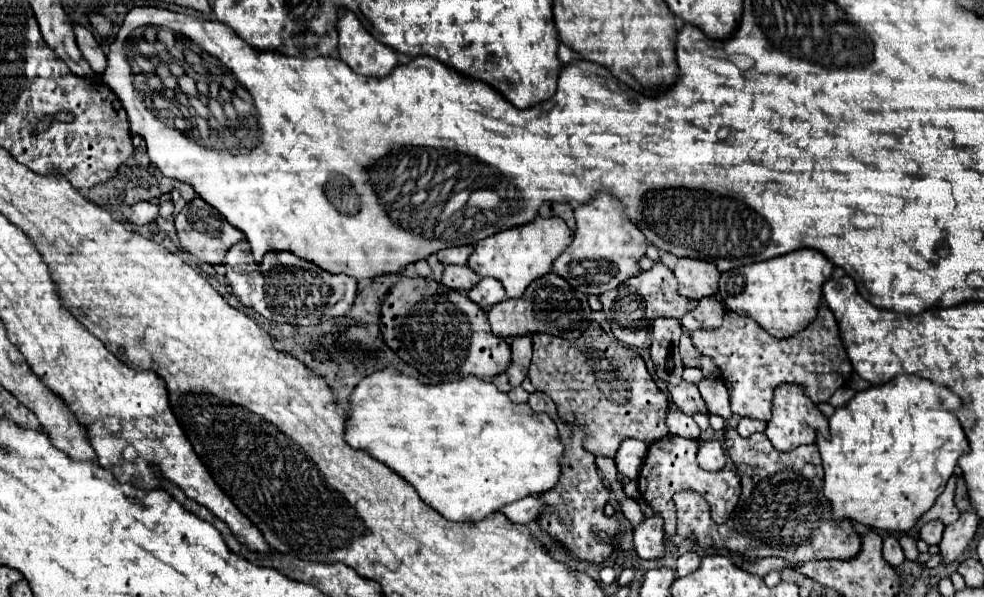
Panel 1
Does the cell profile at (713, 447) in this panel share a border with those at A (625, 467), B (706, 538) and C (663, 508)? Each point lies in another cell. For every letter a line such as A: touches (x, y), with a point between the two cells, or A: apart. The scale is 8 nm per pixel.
A: apart
B: touches (726, 455)
C: touches (704, 467)

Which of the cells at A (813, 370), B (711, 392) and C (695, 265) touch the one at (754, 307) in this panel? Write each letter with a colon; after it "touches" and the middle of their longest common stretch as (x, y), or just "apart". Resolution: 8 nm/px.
A: touches (769, 332)
B: apart
C: touches (717, 282)

